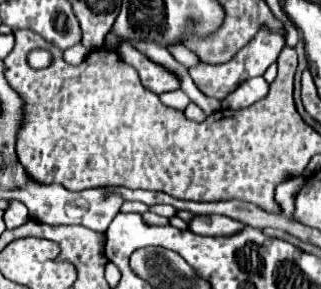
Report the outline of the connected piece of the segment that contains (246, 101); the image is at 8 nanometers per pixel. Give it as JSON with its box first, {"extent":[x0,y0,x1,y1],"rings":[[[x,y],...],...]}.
{"extent":[221,76,269,110],"rings":[[[263,76],[251,78],[247,82],[243,82],[235,92],[231,92],[225,100],[221,100],[221,108],[233,108],[233,110],[247,108],[247,106],[255,104],[257,100],[261,100],[267,90],[269,90],[269,84],[265,82]]]}

